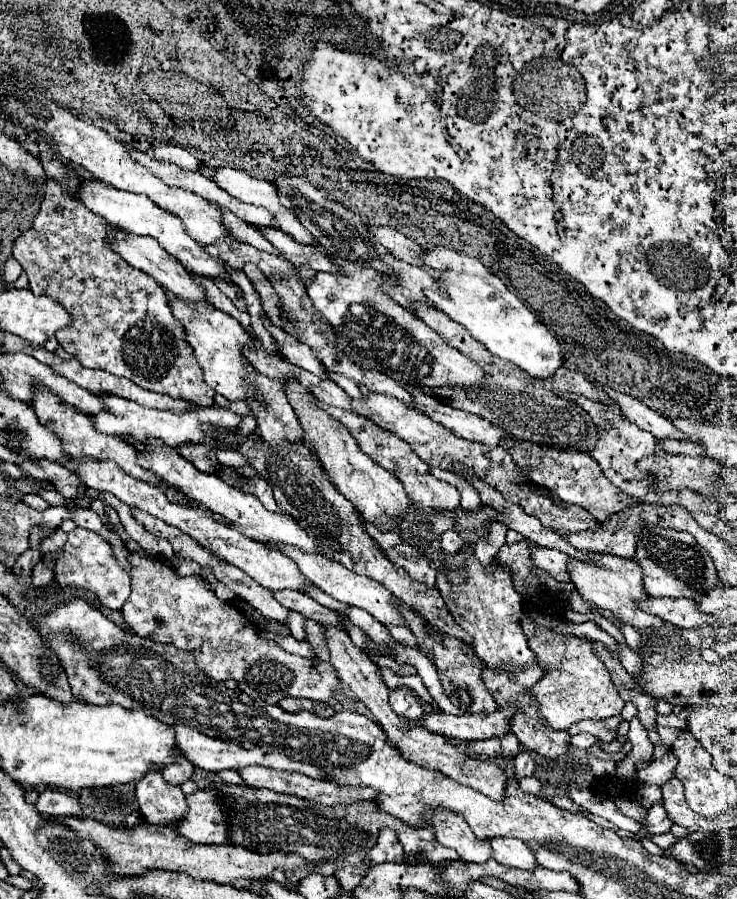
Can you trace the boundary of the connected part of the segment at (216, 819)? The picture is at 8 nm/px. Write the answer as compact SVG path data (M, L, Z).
M204 789L188 795L188 815L176 827L176 831L194 843L224 845L230 843L226 837L226 815L222 813L222 799L218 793Z

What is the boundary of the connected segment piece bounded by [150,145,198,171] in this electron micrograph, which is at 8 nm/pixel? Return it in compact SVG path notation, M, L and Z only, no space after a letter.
M158 145L158 147L152 147L150 153L152 153L152 157L172 161L172 163L176 163L182 169L198 171L198 159L192 153L188 153L184 147L178 147L178 145Z

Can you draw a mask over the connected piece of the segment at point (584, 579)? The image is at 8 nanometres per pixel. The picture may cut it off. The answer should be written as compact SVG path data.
M582 551L582 555L590 561L572 559L568 563L568 573L570 573L570 581L576 585L576 591L584 601L596 605L598 609L612 611L614 617L618 617L622 623L628 623L638 629L664 625L662 619L640 609L640 601L644 601L648 595L642 585L642 569L632 559L614 557L608 553L590 553L590 551Z

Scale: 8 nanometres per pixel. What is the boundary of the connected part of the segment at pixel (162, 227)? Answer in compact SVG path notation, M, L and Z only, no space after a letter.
M80 177L80 187L78 187L78 193L76 197L96 215L104 217L106 223L114 229L122 229L126 233L134 233L134 235L148 235L152 239L156 239L170 255L178 257L178 261L182 261L182 265L186 265L186 269L198 273L198 275L204 275L204 277L220 277L220 279L226 279L226 281L232 281L236 283L240 289L242 289L242 297L246 301L246 307L248 307L248 313L252 317L252 329L254 329L254 335L262 341L262 345L268 349L268 351L276 351L276 345L274 345L274 339L270 337L270 333L266 331L266 327L262 325L262 305L260 305L260 297L258 293L254 291L252 283L248 281L248 277L242 273L242 271L234 271L230 269L226 263L218 261L218 259L212 259L198 241L194 241L182 221L162 209L158 209L146 195L138 195L138 193L130 193L130 191L122 191L122 189L114 189L110 185L104 185L100 181L94 181L94 179L86 179L86 177Z

